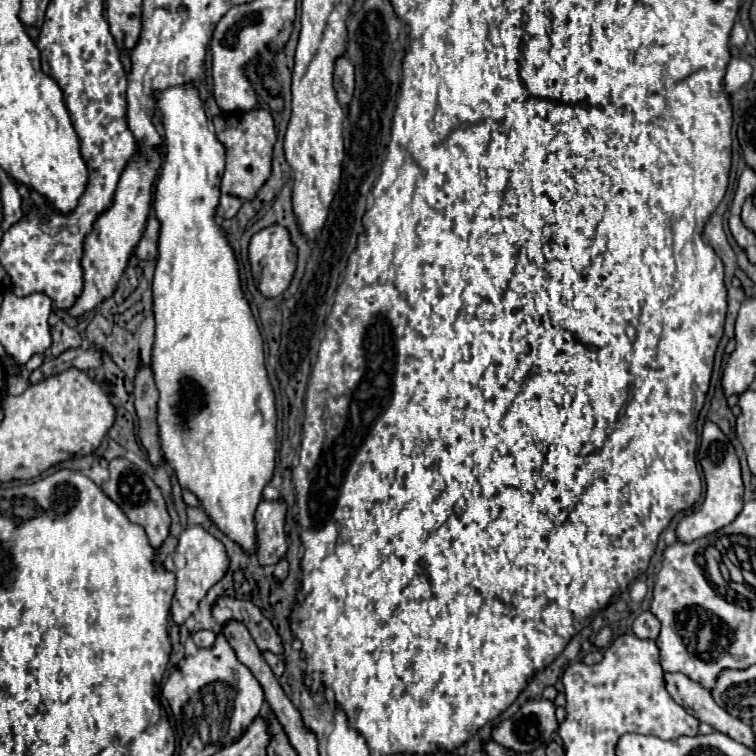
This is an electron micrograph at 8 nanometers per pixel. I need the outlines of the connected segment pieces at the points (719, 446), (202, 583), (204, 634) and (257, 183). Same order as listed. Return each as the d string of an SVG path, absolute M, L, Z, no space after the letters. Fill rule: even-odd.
M706 422L702 428L702 442L700 442L700 450L698 450L698 460L702 464L704 478L706 478L706 496L704 496L702 506L696 512L684 516L678 522L678 528L676 528L678 540L682 540L686 544L730 524L740 514L742 504L744 504L742 502L744 486L742 486L742 476L740 476L740 462L736 458L734 446L730 444L730 440L724 436L724 432L714 422Z
M188 526L178 536L178 548L174 552L182 560L166 560L166 570L176 574L176 594L172 600L172 620L182 626L196 610L200 600L206 596L208 588L214 586L228 570L228 556L224 550L224 544L216 540L210 532L206 532L202 526Z
M200 630L194 634L194 642L198 648L212 648L214 640L216 640L216 632L212 630Z
M252 110L242 116L222 114L214 118L216 138L226 148L226 170L222 176L222 192L238 196L240 200L252 200L264 186L272 172L272 144L276 142L276 128L272 114L266 110Z

